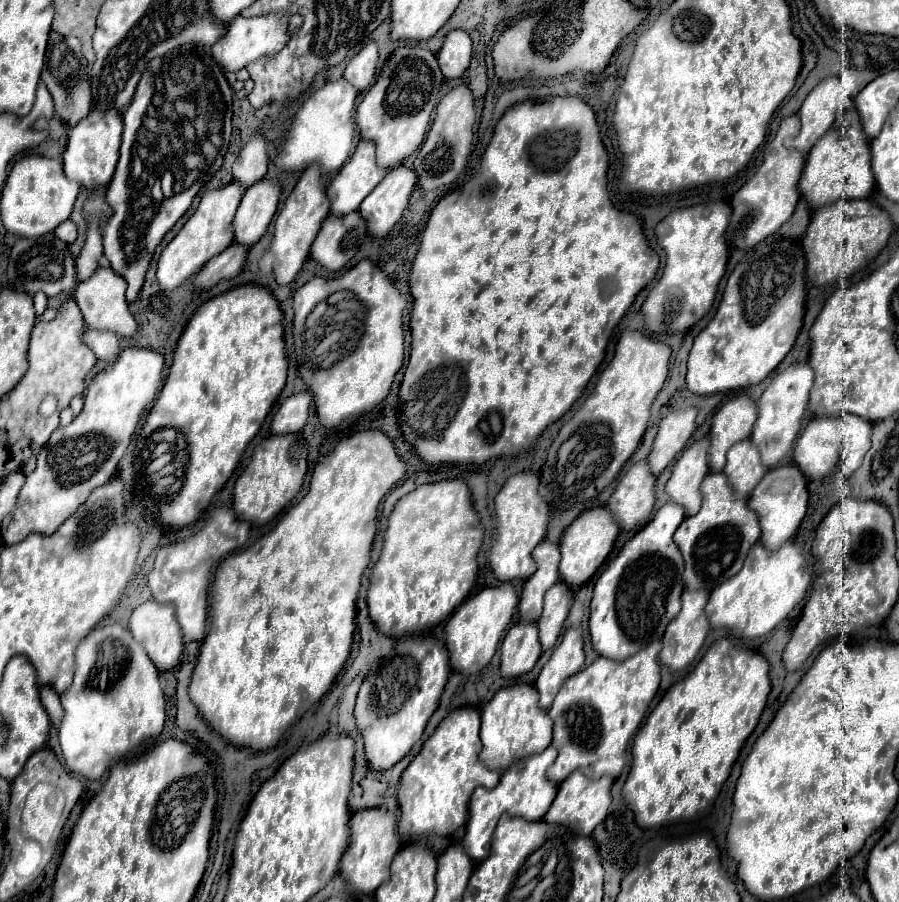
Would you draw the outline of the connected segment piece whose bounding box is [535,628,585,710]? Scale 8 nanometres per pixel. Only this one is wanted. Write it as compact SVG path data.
M567 628L563 634L561 644L555 648L553 656L549 662L543 666L535 686L539 690L539 706L549 708L557 690L561 684L579 672L585 662L585 652L583 652L583 636L575 628Z

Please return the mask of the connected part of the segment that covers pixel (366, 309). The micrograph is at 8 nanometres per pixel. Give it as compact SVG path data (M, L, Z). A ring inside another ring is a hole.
M361 260L357 266L353 266L349 272L345 272L339 278L331 278L331 280L313 278L295 292L293 338L295 338L295 356L299 364L299 376L303 378L303 382L315 396L317 418L323 426L335 428L345 418L365 414L385 400L395 380L395 374L403 366L403 308L405 308L403 296L387 278L387 274L379 266L375 266L371 260ZM331 296L333 296L333 304L329 304L327 310L315 310L319 304L325 304ZM333 330L341 330L341 348L327 348L329 344L321 344L323 338L329 336Z

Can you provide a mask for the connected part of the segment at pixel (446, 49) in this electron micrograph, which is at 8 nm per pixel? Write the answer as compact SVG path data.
M453 30L447 34L441 52L437 54L441 72L447 80L463 76L471 64L471 38L463 30Z

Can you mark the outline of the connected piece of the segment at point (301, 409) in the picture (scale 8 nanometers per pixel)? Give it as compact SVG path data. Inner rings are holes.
M299 392L289 396L277 410L271 422L271 432L273 434L291 434L299 432L309 416L309 404L311 404L311 392Z

